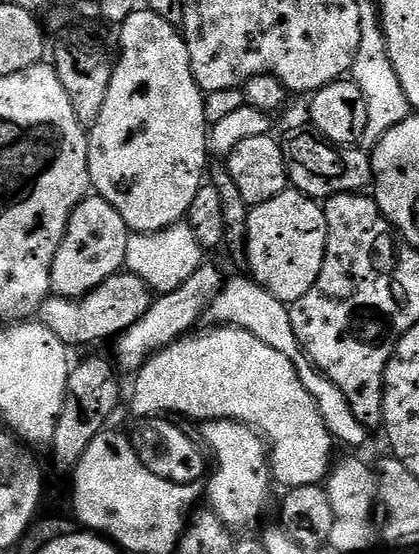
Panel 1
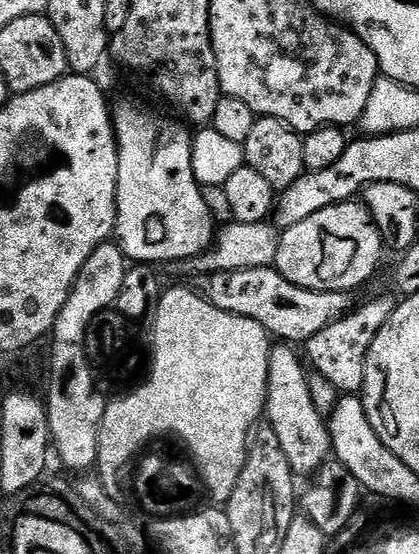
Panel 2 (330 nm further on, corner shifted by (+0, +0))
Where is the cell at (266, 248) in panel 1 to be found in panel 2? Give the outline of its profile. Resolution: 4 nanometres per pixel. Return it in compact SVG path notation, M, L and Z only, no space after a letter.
M363 203L335 204L279 233L274 267L303 288L351 293L352 288L362 287L375 274L380 264L380 248L380 231Z

